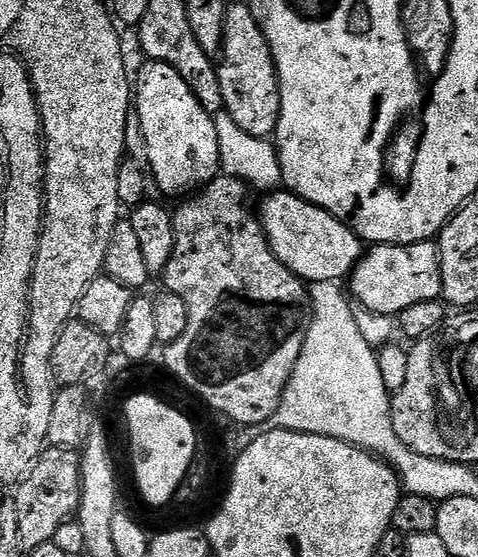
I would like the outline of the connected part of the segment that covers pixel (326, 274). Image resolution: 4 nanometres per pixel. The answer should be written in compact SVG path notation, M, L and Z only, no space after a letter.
M294 190L272 191L263 200L261 219L267 231L267 239L280 260L291 269L295 275L305 282L321 280L342 281L350 277L363 257L365 244L350 224L318 208Z

